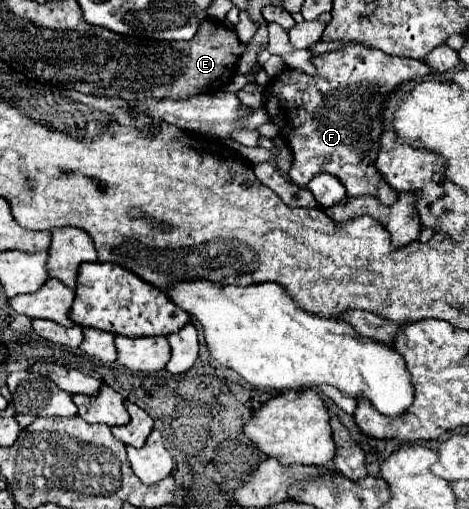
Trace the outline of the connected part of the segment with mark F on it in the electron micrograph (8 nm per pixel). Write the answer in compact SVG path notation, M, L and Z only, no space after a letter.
M346 44L340 50L314 56L312 62L318 66L316 76L308 76L296 68L284 68L276 80L268 82L264 92L266 114L272 122L272 112L280 112L274 124L292 150L292 182L306 186L316 174L328 172L344 184L348 196L374 194L384 204L392 204L398 194L374 166L378 142L384 132L382 108L396 88L412 80L430 78L434 74L432 68L424 60L394 58L362 44Z

